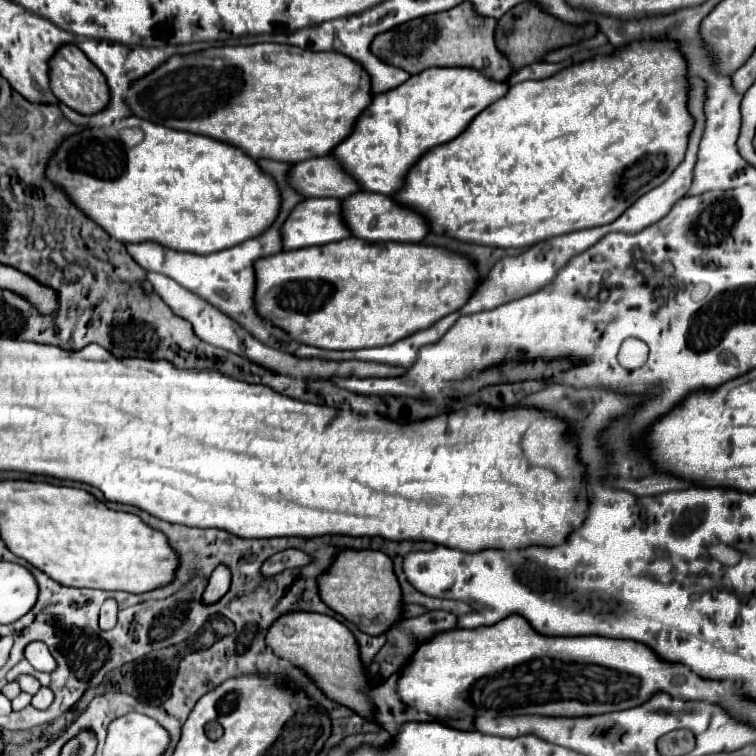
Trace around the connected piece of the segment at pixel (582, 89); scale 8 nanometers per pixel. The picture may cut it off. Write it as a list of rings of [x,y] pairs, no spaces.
[[[638,42],[634,48],[626,48],[626,52],[614,52],[612,56],[598,56],[582,64],[574,64],[552,78],[546,80],[528,80],[510,86],[508,94],[480,112],[470,126],[454,140],[430,148],[406,174],[404,186],[400,192],[394,192],[390,198],[398,200],[398,204],[406,204],[406,208],[414,208],[414,212],[422,212],[430,224],[430,232],[438,236],[448,236],[468,244],[494,246],[494,248],[524,248],[534,246],[538,242],[570,234],[576,230],[586,230],[602,224],[614,222],[626,208],[630,208],[640,196],[662,184],[672,170],[682,162],[688,132],[690,132],[690,114],[686,112],[686,62],[674,44],[654,44],[654,42]]]

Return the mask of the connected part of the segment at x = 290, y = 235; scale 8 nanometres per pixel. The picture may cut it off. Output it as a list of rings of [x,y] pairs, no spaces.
[[[304,198],[300,204],[294,206],[290,216],[280,226],[282,236],[282,250],[298,250],[304,246],[322,246],[330,242],[338,242],[350,236],[350,230],[342,222],[340,200],[318,200],[318,198]]]

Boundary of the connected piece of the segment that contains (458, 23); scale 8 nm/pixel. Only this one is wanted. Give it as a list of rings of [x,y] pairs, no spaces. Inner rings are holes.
[[[464,2],[454,6],[452,10],[416,18],[388,32],[378,34],[370,44],[370,52],[378,56],[382,62],[402,68],[408,74],[418,74],[432,66],[462,66],[462,68],[474,68],[486,74],[490,80],[502,82],[510,74],[510,64],[496,50],[494,28],[496,28],[494,18],[476,16],[472,12],[472,6]]]

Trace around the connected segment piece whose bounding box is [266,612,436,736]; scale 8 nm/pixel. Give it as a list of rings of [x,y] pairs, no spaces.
[[[286,612],[282,614],[266,634],[266,646],[272,648],[276,658],[288,660],[296,666],[300,666],[312,682],[334,702],[352,708],[364,718],[374,718],[382,728],[386,728],[392,736],[398,732],[398,726],[402,722],[410,720],[436,720],[428,714],[420,714],[396,698],[394,692],[394,680],[398,674],[390,676],[384,684],[372,688],[368,686],[366,674],[360,664],[358,656],[358,644],[352,636],[352,632],[338,622],[336,618],[314,614],[314,612]]]

